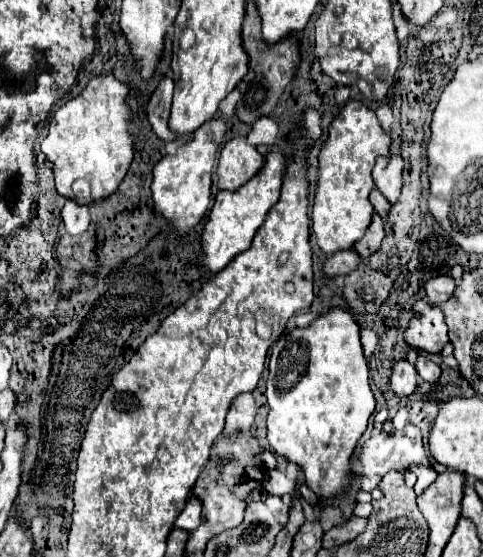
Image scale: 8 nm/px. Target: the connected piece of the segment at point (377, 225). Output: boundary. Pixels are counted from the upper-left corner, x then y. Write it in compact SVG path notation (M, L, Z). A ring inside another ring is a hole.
M374 214L372 224L370 224L368 230L366 230L366 236L354 246L354 250L356 250L362 258L368 258L370 254L374 254L374 252L380 248L382 238L384 238L384 218L378 216L378 214Z

